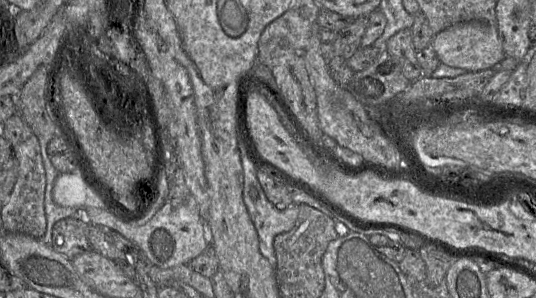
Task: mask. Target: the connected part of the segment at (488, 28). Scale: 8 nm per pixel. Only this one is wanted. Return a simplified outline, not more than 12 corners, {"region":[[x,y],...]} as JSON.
{"region":[[460,22],[433,36],[443,64],[477,72],[505,56],[497,26]]}

